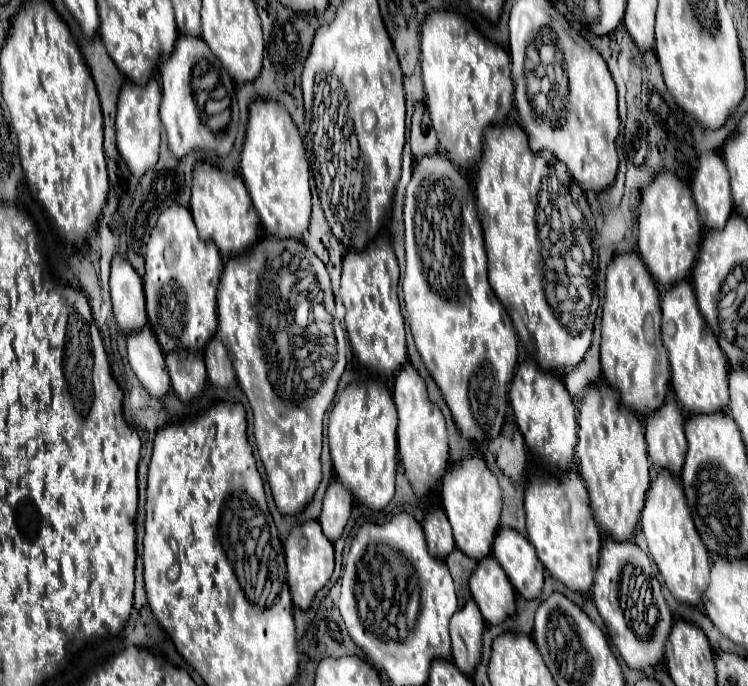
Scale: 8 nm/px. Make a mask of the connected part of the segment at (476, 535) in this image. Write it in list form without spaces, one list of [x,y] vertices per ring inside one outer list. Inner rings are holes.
[[[478,457],[464,459],[458,465],[452,465],[444,479],[442,479],[442,507],[448,515],[448,521],[454,531],[456,547],[466,555],[480,561],[482,557],[488,557],[492,553],[492,541],[498,531],[500,523],[500,509],[502,509],[502,497],[500,487],[496,481],[496,475],[490,473],[486,463]]]

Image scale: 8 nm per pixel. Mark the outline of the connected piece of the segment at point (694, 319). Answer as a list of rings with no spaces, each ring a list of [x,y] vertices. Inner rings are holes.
[[[678,281],[662,297],[662,341],[668,349],[672,389],[678,403],[692,415],[720,413],[728,407],[728,361],[712,337],[704,317],[696,309],[696,295],[688,281]]]

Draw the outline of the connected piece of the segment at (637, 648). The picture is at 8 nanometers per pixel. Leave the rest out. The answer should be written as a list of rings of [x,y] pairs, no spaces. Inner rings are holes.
[[[606,539],[600,549],[600,561],[590,593],[608,629],[608,639],[618,649],[624,663],[630,669],[656,667],[664,657],[664,643],[670,633],[672,615],[664,603],[660,583],[654,577],[646,553],[630,541],[618,543]]]

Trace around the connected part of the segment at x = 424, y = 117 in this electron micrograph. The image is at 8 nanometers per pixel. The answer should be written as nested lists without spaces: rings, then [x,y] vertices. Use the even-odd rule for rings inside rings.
[[[416,105],[414,109],[410,123],[410,145],[414,159],[422,159],[424,155],[434,155],[438,151],[438,137],[424,105]]]

